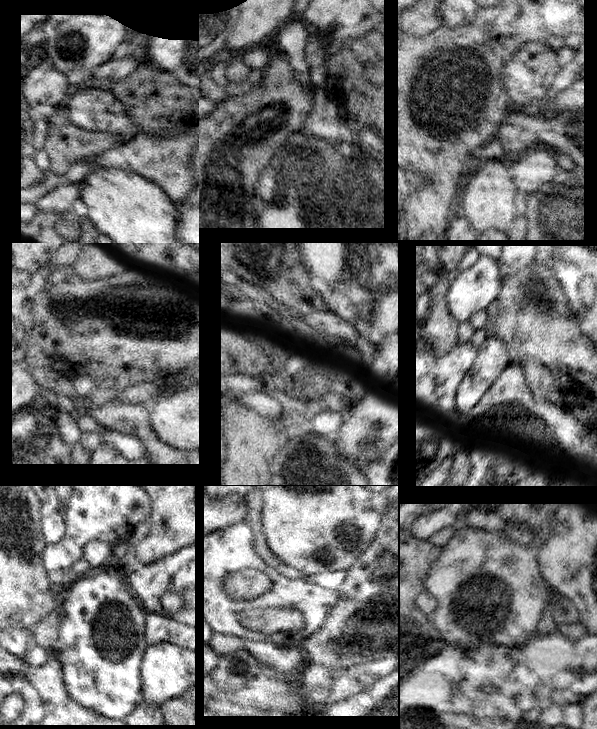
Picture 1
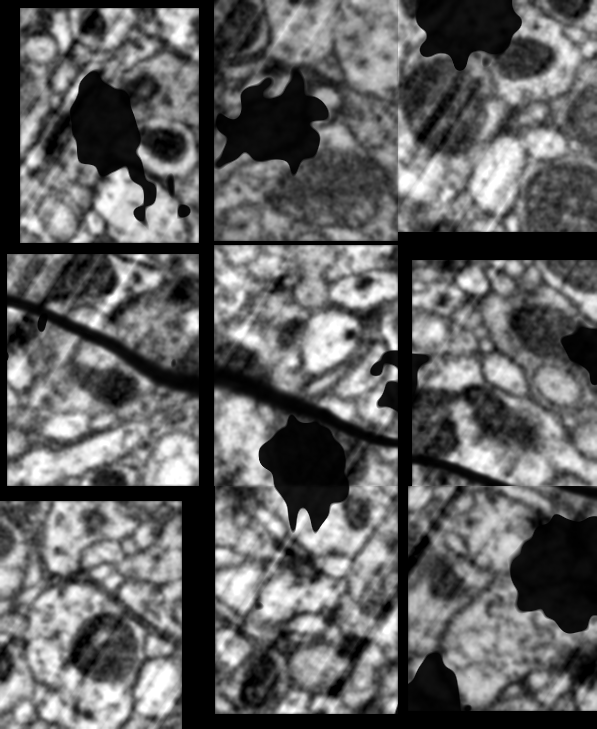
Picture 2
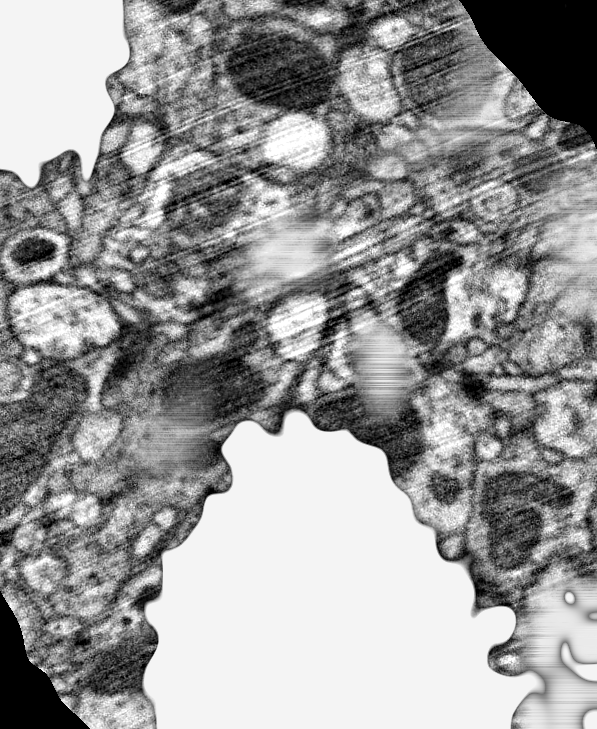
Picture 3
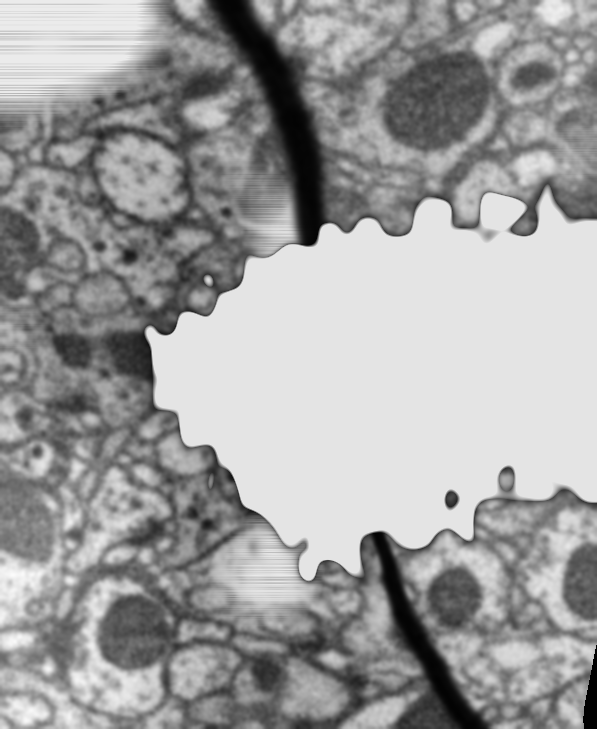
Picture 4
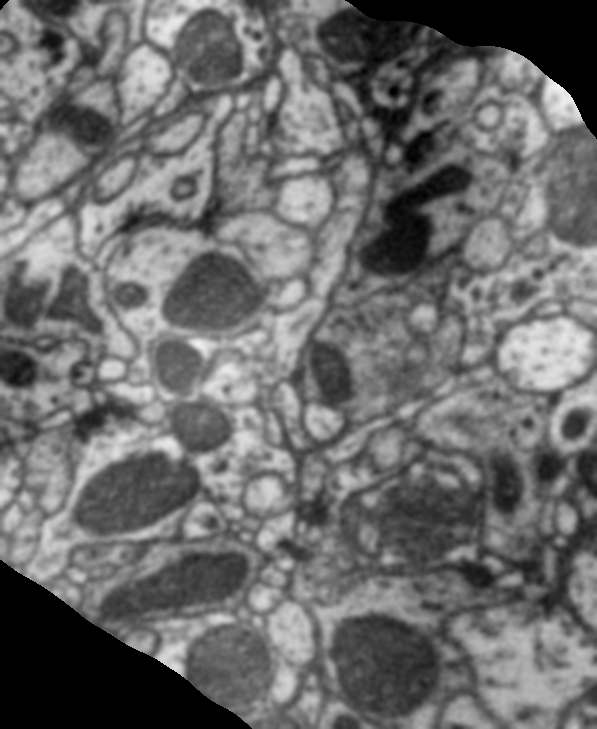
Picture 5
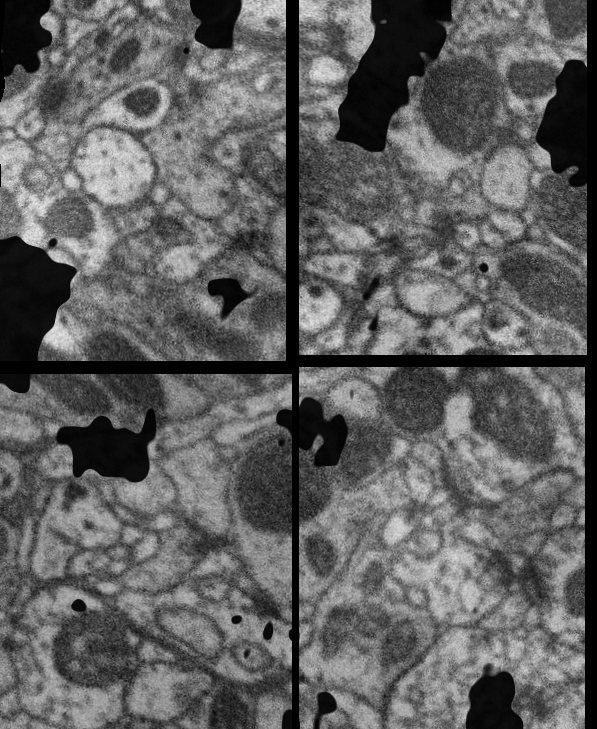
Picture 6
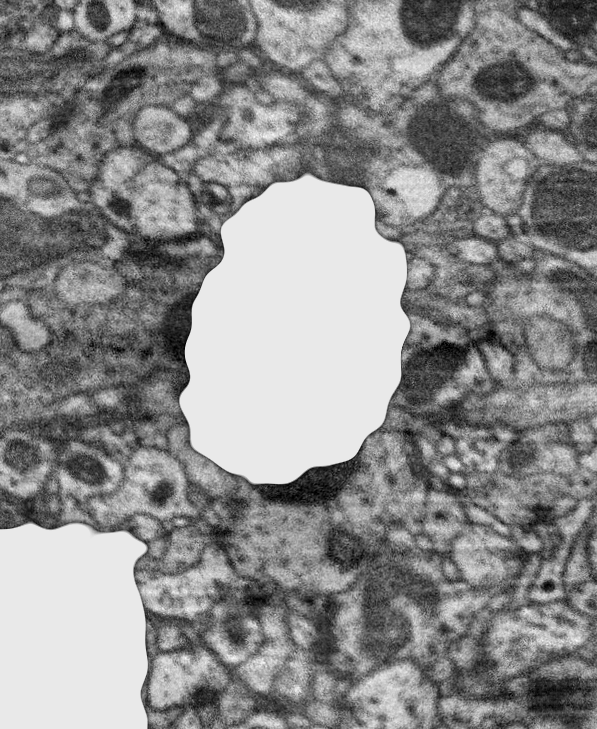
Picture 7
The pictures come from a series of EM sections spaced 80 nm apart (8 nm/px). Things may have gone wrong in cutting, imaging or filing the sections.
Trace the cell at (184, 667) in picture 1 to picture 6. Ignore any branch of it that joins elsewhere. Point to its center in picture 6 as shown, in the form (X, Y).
(162, 690)

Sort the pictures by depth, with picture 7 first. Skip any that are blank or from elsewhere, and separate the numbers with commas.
7, 3, 2, 6, 5, 4, 1

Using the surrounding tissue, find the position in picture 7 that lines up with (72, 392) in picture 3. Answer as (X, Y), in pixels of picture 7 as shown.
(96, 240)

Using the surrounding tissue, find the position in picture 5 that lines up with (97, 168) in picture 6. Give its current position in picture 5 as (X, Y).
(553, 340)

